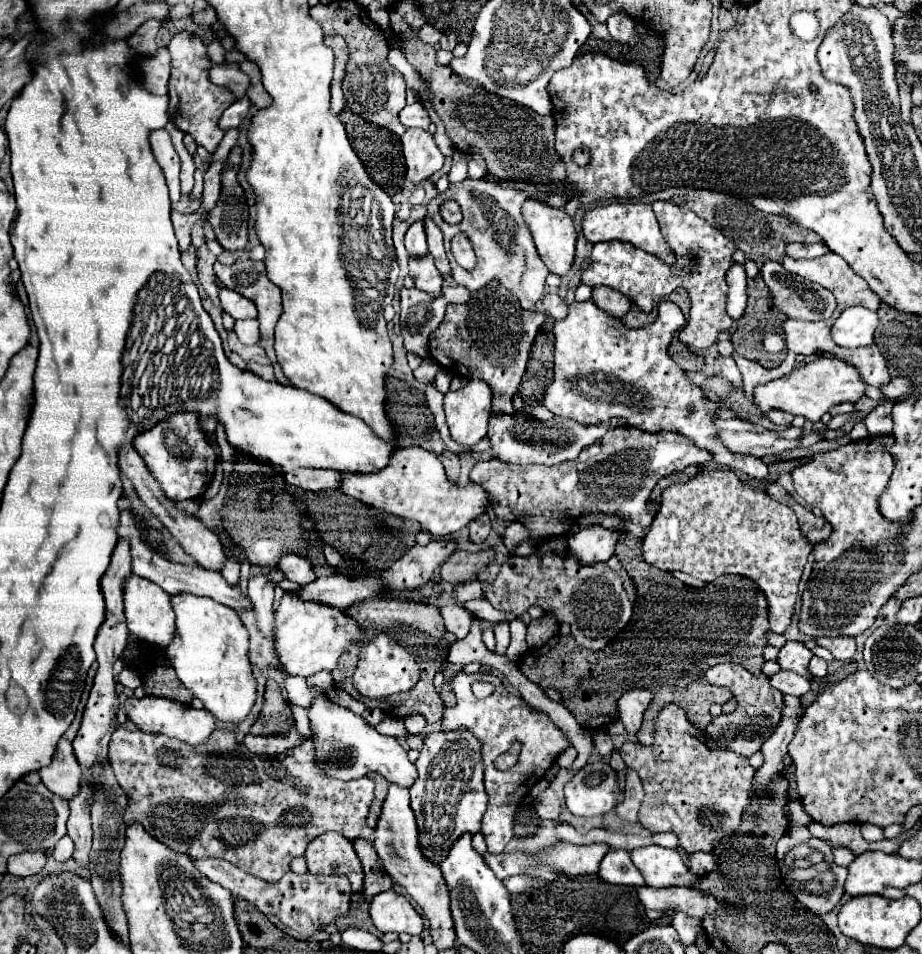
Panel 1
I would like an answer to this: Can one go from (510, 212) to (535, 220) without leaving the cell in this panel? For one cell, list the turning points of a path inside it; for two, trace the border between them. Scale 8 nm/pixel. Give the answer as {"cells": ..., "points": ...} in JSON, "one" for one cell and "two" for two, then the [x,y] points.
{"cells":"two","points":[[527,198],[522,204],[522,216],[528,230],[532,233],[539,257],[548,267],[549,272]]}

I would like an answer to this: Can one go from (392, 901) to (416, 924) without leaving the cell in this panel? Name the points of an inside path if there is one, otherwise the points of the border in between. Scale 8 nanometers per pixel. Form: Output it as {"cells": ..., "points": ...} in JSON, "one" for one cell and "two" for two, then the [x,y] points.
{"cells":"one","points":[[413,919]]}

